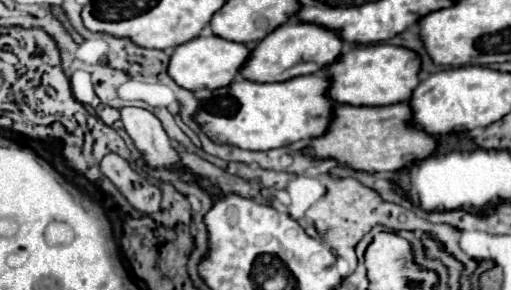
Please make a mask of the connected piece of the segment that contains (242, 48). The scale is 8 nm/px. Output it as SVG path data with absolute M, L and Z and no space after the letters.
M196 37L180 47L174 49L170 55L168 73L170 77L184 89L198 91L198 89L220 89L224 85L230 85L236 77L236 73L244 67L244 61L252 55L252 49L244 43L226 41L222 37Z

